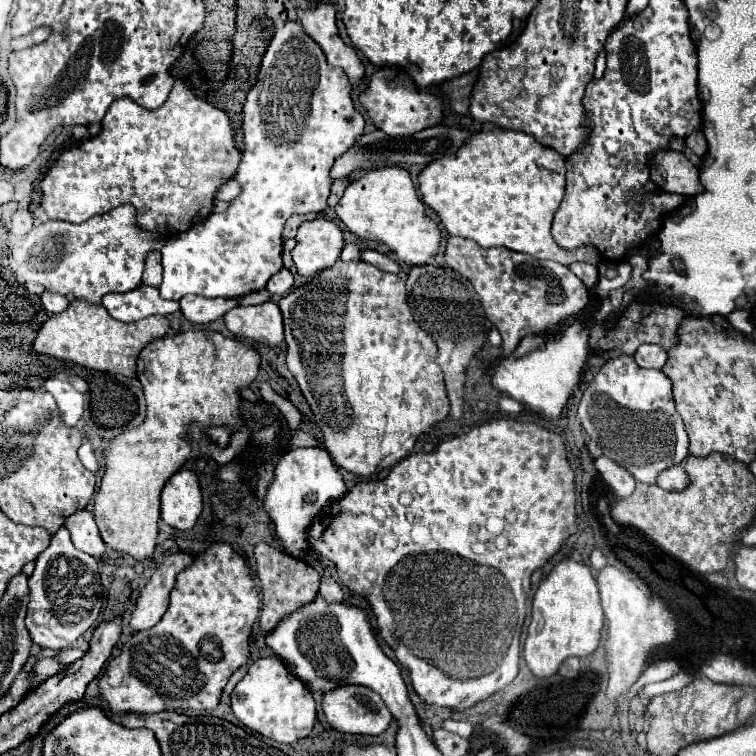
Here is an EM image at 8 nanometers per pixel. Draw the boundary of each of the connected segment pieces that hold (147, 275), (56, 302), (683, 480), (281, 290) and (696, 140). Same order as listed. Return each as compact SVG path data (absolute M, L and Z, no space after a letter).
M153 250L153 252L147 254L145 272L143 272L143 282L145 282L147 286L159 288L159 284L161 284L161 252L159 252L159 250Z
M43 292L41 294L41 304L45 306L45 310L50 315L59 314L61 310L65 310L69 306L67 298L61 296L61 294L53 294L53 292Z
M671 466L671 468L663 470L655 480L655 484L663 490L681 490L681 488L685 488L687 482L689 480L687 480L683 466Z
M281 268L275 276L271 276L271 280L267 282L267 292L273 298L281 298L285 294L289 294L289 290L293 288L293 276L287 268Z
M699 130L699 132L693 132L691 136L687 136L687 138L685 138L685 144L687 144L697 156L703 156L705 150L707 150L707 142L705 142L705 136L703 136L701 130Z

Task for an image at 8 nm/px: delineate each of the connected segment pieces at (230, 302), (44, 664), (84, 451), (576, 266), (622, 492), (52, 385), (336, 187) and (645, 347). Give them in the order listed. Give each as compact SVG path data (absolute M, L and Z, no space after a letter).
M183 296L179 300L181 312L187 320L195 324L207 324L221 318L225 312L237 306L233 298L201 298L201 296Z
M43 658L43 660L37 660L37 664L35 664L35 668L33 668L33 672L37 674L37 676L35 676L35 682L33 682L33 688L35 688L37 684L41 684L43 680L47 680L49 676L61 672L63 668L65 668L65 666L61 666L55 658Z
M83 444L83 446L79 448L79 460L81 460L81 464L83 464L87 470L91 470L91 472L95 472L95 470L99 468L97 458L95 458L95 454L93 454L93 448L91 448L89 444Z
M573 262L569 268L571 268L573 274L577 274L577 276L585 282L585 286L587 286L589 290L591 290L591 288L597 284L597 280L599 280L597 266L591 266L591 264L587 264L587 262Z
M605 456L597 458L595 468L597 468L597 472L601 474L601 478L607 482L607 486L613 490L613 494L617 498L625 498L627 494L631 494L635 490L637 480L623 466L613 462L611 458L605 458Z
M49 378L45 382L45 388L47 388L47 392L53 394L57 406L59 406L63 424L75 426L83 414L83 394L77 392L67 380L59 380L59 378Z
M339 180L339 182L335 182L335 184L331 186L331 196L329 196L329 200L327 200L331 208L333 208L333 206L335 206L335 204L341 200L341 196L343 196L343 190L347 188L347 184L349 184L347 180Z
M641 344L633 358L641 368L661 368L667 362L667 352L655 344Z

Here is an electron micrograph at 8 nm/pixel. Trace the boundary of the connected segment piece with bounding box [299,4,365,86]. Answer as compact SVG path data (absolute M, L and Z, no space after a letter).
M321 4L315 10L299 10L299 22L303 30L321 46L329 66L343 68L349 84L359 86L365 76L365 66L357 52L339 38L335 26L335 8L331 4Z

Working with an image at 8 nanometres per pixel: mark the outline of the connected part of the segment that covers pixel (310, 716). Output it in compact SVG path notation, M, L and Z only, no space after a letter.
M277 656L261 658L249 668L247 676L235 686L231 694L231 708L235 718L251 732L281 744L293 744L301 738L307 738L317 718L311 690Z

